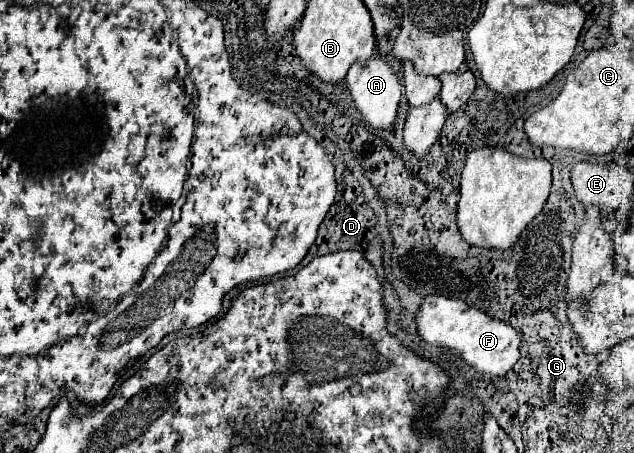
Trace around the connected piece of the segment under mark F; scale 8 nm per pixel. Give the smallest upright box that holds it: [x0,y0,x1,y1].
[417,295,521,375]

